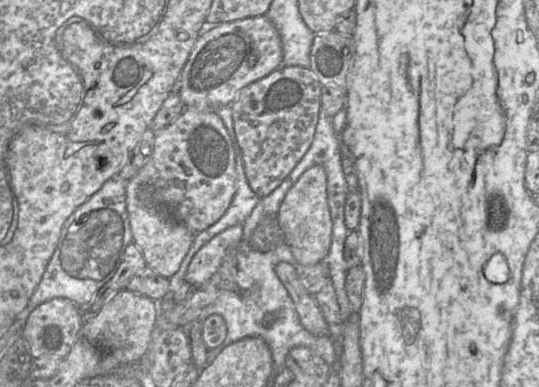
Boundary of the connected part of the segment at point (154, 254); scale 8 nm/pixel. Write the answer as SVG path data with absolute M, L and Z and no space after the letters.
M137 176L126 182L126 205L133 243L141 250L146 267L169 279L179 269L195 234L177 221L169 209L154 198L154 193L141 188Z

